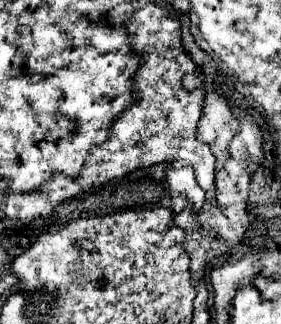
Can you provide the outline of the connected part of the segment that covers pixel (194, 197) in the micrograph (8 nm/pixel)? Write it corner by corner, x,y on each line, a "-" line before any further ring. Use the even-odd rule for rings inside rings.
171,166
167,168
167,182
169,182
169,190
171,190
171,198
183,196
189,204
191,210
198,212
205,202
205,192
201,190
201,186
197,184
195,176
193,176
193,168
185,166
179,170
173,170

